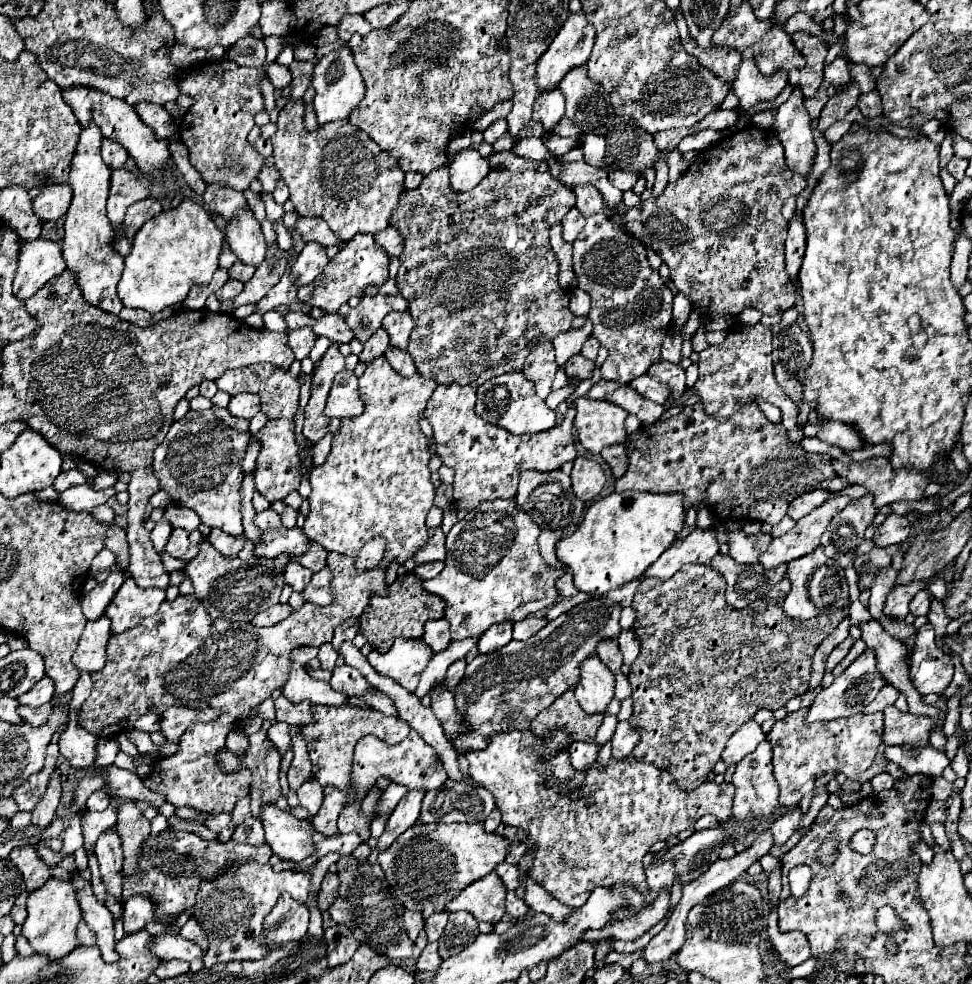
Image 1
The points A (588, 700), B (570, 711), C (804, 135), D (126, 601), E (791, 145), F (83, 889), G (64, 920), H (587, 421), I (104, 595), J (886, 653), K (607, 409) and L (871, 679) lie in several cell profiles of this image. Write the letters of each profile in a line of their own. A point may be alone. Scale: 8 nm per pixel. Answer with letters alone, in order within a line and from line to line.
A
B
C E
D
F
G
H K
I
J
L

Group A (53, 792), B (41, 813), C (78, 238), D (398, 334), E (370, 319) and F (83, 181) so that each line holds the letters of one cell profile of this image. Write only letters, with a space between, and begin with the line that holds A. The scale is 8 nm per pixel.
A B
C F
D
E

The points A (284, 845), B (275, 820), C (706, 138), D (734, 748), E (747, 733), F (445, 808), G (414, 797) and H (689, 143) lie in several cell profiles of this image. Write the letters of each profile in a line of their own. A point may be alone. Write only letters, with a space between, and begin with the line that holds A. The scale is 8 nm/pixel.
A B
C H
D E
F
G

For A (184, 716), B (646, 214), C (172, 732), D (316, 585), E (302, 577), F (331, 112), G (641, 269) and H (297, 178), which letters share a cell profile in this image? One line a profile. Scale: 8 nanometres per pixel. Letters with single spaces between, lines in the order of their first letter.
A C
B
D
E
F
G
H

